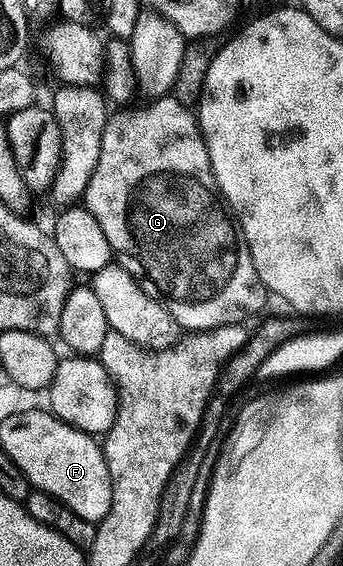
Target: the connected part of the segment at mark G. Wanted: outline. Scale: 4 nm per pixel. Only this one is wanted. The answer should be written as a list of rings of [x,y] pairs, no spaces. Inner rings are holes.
[[[173,94],[164,95],[146,106],[148,107],[144,111],[138,111],[135,115],[111,114],[107,118],[100,141],[100,161],[96,161],[96,169],[92,169],[92,177],[88,181],[88,189],[84,196],[84,206],[92,213],[92,217],[96,217],[100,229],[104,229],[104,237],[108,237],[108,245],[119,265],[138,282],[144,293],[148,293],[156,302],[166,307],[168,313],[172,313],[174,320],[187,332],[211,331],[233,323],[245,324],[249,315],[263,310],[267,290],[265,285],[258,282],[248,241],[242,236],[233,214],[228,210],[226,200],[222,198],[220,185],[212,173],[212,161],[208,157],[202,130],[198,128],[198,116],[191,108],[180,105],[180,101],[176,101]]]

